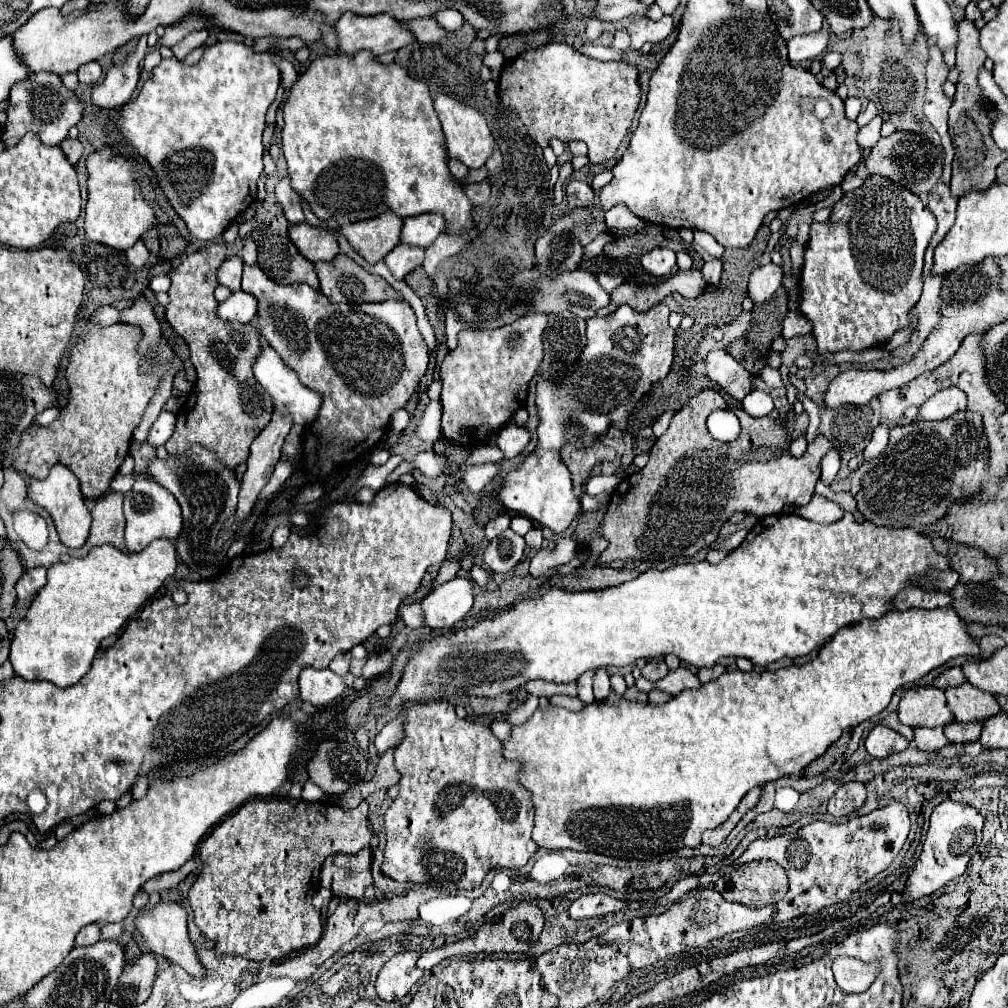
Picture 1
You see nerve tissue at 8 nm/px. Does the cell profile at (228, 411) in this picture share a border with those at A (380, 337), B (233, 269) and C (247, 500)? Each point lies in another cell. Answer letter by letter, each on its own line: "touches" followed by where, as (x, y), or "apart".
A: touches (260, 333)
B: touches (216, 271)
C: touches (257, 435)

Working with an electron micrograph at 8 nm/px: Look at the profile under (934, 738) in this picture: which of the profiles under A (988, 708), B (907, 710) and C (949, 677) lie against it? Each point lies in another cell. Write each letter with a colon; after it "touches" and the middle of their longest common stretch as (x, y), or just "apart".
A: apart
B: touches (928, 726)
C: apart

